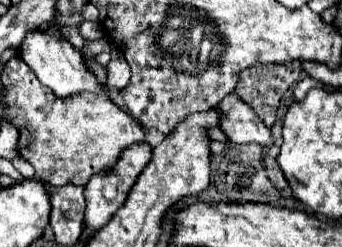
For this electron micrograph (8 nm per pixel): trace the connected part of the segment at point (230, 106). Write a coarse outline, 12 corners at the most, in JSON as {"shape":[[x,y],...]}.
{"shape":[[234,93],[218,105],[228,143],[272,143],[270,129]]}

